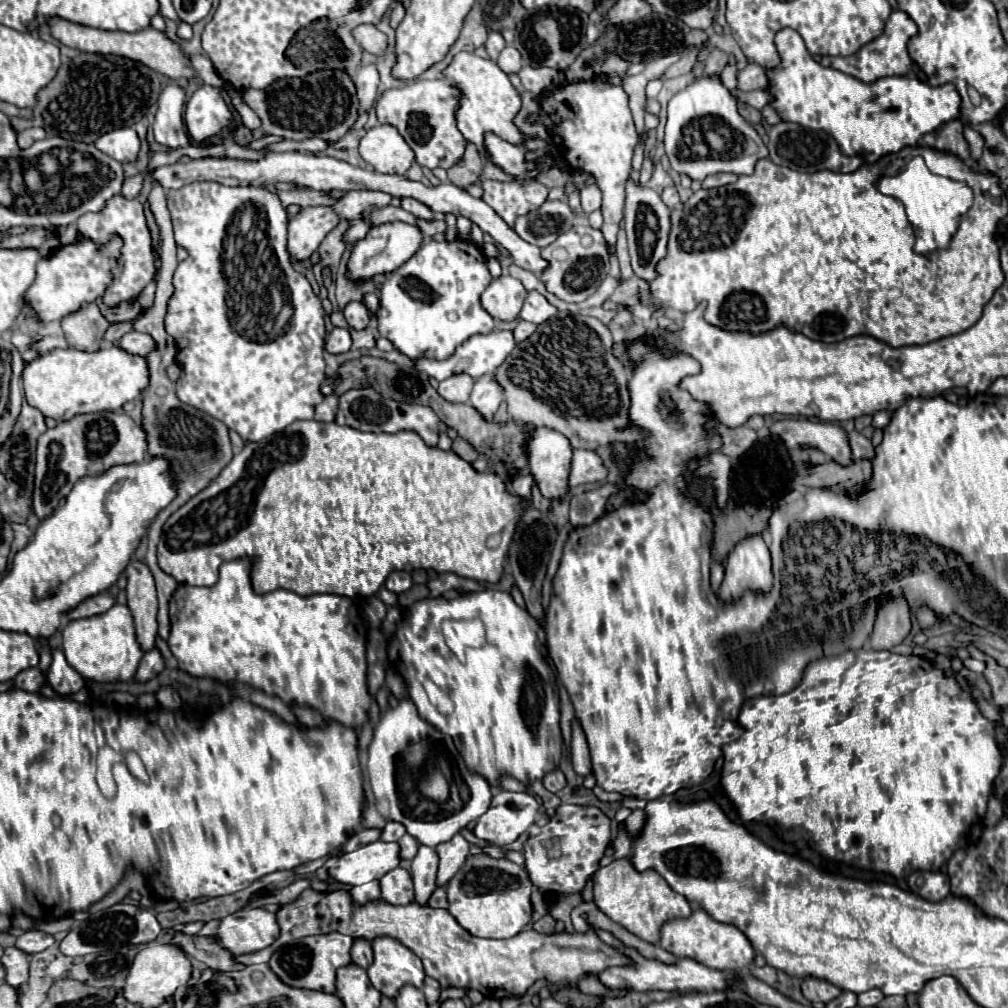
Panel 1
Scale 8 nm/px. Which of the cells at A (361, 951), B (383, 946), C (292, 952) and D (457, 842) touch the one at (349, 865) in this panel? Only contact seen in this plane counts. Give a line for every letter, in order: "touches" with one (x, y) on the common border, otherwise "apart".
A: apart
B: apart
C: apart
D: apart

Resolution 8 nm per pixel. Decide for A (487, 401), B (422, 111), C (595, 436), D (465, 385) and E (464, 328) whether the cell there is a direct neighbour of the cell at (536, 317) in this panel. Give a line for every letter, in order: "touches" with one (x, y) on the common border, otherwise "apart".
A: apart
B: apart
C: touches (548, 319)
D: apart
E: apart

